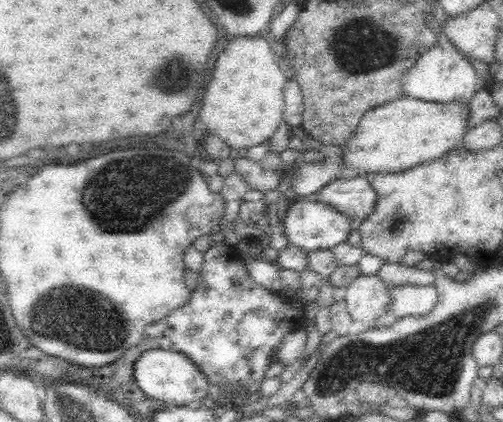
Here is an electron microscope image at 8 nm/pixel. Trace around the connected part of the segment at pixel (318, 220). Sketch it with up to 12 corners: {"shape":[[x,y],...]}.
{"shape":[[321,201],[282,208],[290,245],[332,250],[349,241],[351,216]]}

